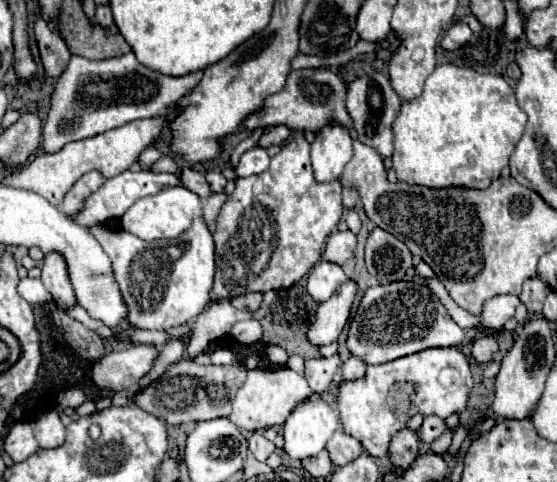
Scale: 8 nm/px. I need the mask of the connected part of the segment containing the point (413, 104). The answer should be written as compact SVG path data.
M442 63L426 79L424 91L414 101L402 103L400 115L396 117L394 129L394 155L392 165L396 169L398 181L410 185L422 185L430 189L444 187L468 187L486 189L496 177L500 177L502 167L508 165L508 157L522 137L526 125L526 113L516 105L514 89L500 75L480 75L474 69L456 67L452 63Z

